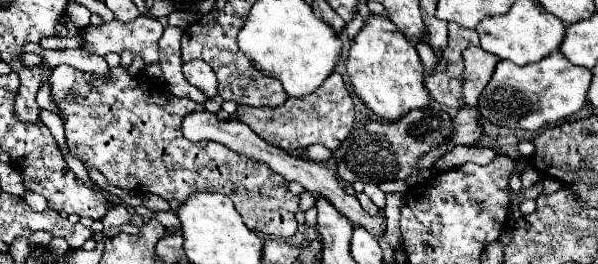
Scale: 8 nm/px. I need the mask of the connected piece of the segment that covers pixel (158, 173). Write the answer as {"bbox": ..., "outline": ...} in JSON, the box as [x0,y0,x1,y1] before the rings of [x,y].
{"bbox":[49,65,299,239],"outline":[[[59,65],[59,67],[53,69],[53,73],[51,73],[51,77],[49,77],[49,85],[51,85],[51,91],[53,91],[53,99],[57,101],[61,113],[63,113],[65,135],[67,135],[67,145],[69,145],[71,153],[73,153],[75,157],[79,157],[83,163],[89,163],[91,167],[99,169],[115,187],[129,189],[129,191],[139,189],[141,195],[143,195],[143,193],[161,195],[163,199],[169,201],[169,205],[171,205],[173,211],[177,209],[177,205],[181,205],[181,201],[183,201],[185,197],[189,197],[189,195],[193,195],[193,193],[197,193],[197,191],[217,191],[217,193],[223,193],[223,195],[227,195],[227,197],[233,199],[235,209],[239,211],[239,215],[243,217],[245,225],[247,225],[251,231],[263,233],[263,235],[269,235],[269,237],[279,237],[279,239],[287,239],[287,237],[295,235],[295,231],[297,231],[295,213],[297,213],[297,209],[299,209],[299,195],[291,193],[291,191],[285,187],[285,179],[283,179],[281,175],[273,173],[265,163],[255,161],[255,159],[249,159],[249,157],[245,157],[245,155],[239,155],[239,153],[231,151],[229,147],[225,147],[225,145],[221,145],[221,143],[215,143],[215,141],[199,141],[199,143],[193,143],[193,141],[187,141],[187,139],[183,137],[183,133],[181,133],[181,121],[183,121],[183,117],[185,117],[187,113],[193,113],[193,111],[205,111],[203,105],[193,103],[193,101],[189,101],[189,99],[179,99],[179,97],[175,97],[173,93],[169,93],[169,89],[167,89],[167,85],[165,85],[163,81],[155,81],[155,79],[143,77],[143,83],[141,83],[141,75],[131,77],[131,75],[127,73],[127,67],[123,67],[123,65],[113,67],[109,75],[93,75],[93,73],[77,71],[77,69],[73,69],[71,65]]]}

